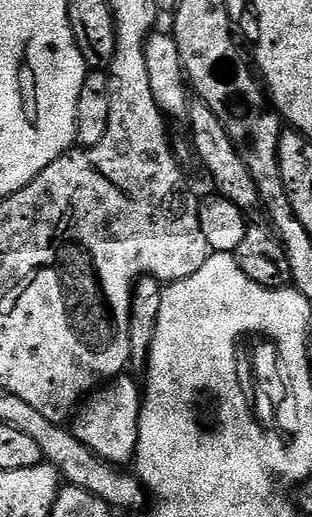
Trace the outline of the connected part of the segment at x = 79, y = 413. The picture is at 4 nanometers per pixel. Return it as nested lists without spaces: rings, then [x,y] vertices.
[[[121,373],[107,385],[91,392],[79,404],[70,429],[82,445],[86,445],[98,457],[108,463],[128,465],[133,462],[140,436],[140,409],[142,406],[142,387],[139,382]]]

